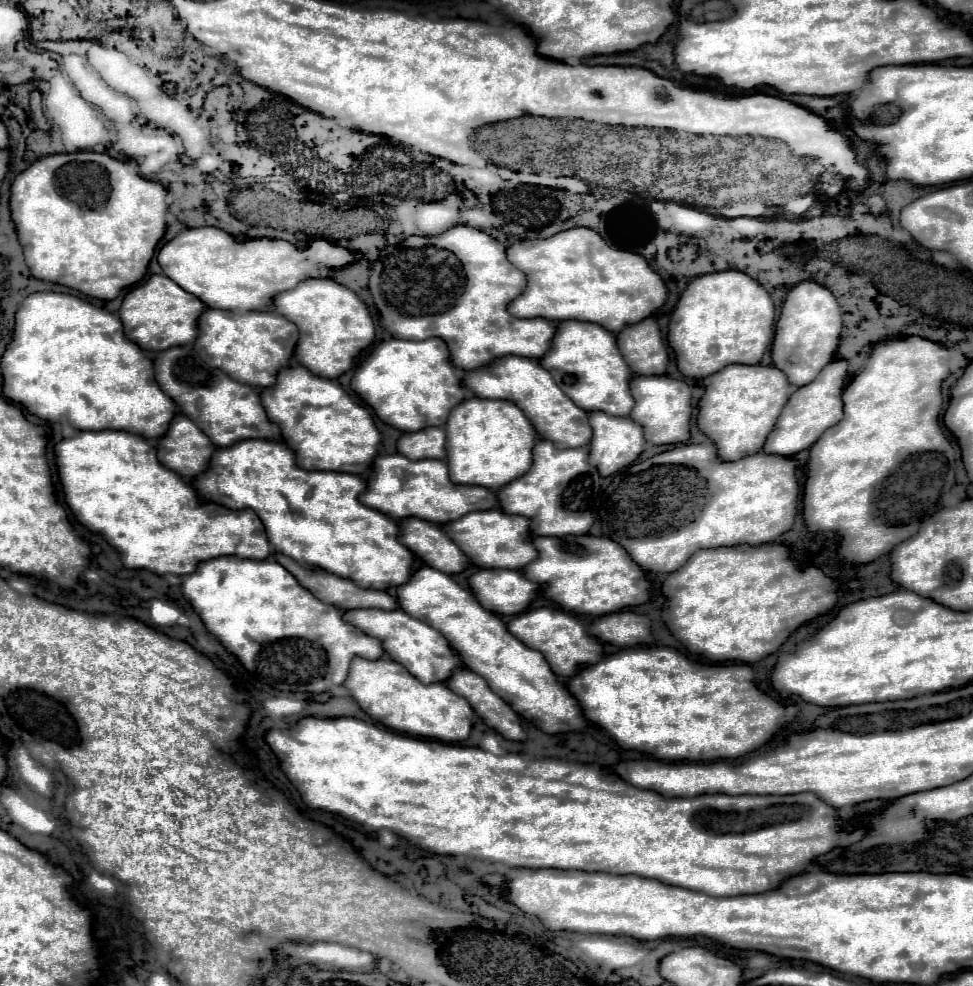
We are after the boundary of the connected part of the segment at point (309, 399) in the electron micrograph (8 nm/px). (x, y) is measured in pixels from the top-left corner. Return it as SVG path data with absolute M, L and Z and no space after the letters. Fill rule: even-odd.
M288 365L278 371L276 383L260 391L268 419L280 427L284 443L296 453L296 463L308 471L346 471L366 475L370 459L378 455L380 433L364 405L358 405L336 379L310 375L304 367Z

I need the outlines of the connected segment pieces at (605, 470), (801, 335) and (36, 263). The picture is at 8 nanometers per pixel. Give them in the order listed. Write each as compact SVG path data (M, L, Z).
M592 411L588 413L590 427L592 427L592 439L590 439L590 453L588 453L588 463L598 469L600 475L612 475L620 471L622 467L628 467L630 463L636 461L636 457L644 449L644 439L642 439L642 427L634 423L628 417L612 417L602 411Z
M816 281L798 283L782 305L772 343L772 365L780 369L796 387L804 387L816 379L818 371L834 359L842 331L842 315L836 297Z
M74 151L46 155L16 175L10 185L10 215L24 251L26 265L36 279L60 283L96 299L114 299L120 289L138 283L148 269L158 241L166 231L168 191L140 177L128 163L104 153Z

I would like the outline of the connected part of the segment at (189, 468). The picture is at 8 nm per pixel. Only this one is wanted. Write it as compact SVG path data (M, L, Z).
M176 413L170 421L170 427L164 437L158 439L158 461L178 473L184 479L192 479L198 471L206 469L210 455L214 453L214 445L190 419Z

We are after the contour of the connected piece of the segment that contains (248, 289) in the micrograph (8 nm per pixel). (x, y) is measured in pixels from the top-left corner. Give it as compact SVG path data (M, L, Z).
M218 227L184 229L158 251L158 263L166 277L198 297L206 307L230 307L230 311L268 309L276 293L294 289L306 277L326 275L326 269L344 267L360 257L360 253L350 253L326 239L314 239L308 249L296 249L288 241L274 239L238 243Z

